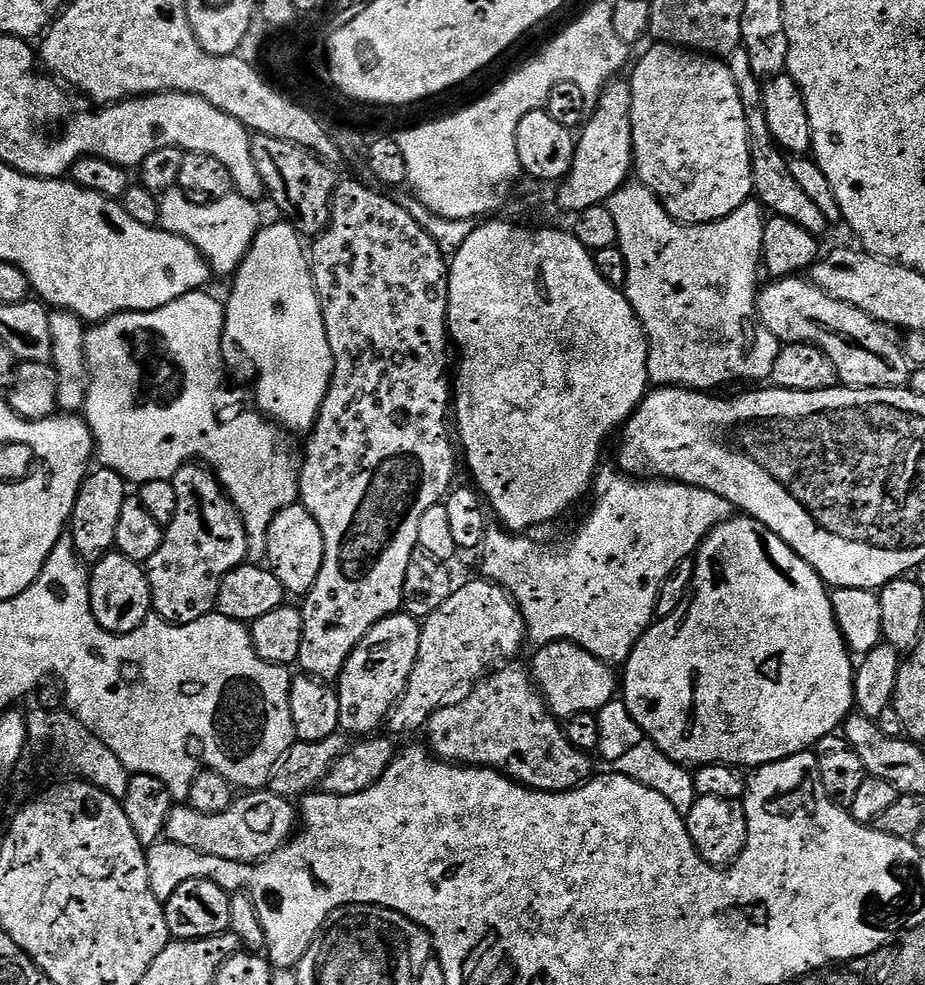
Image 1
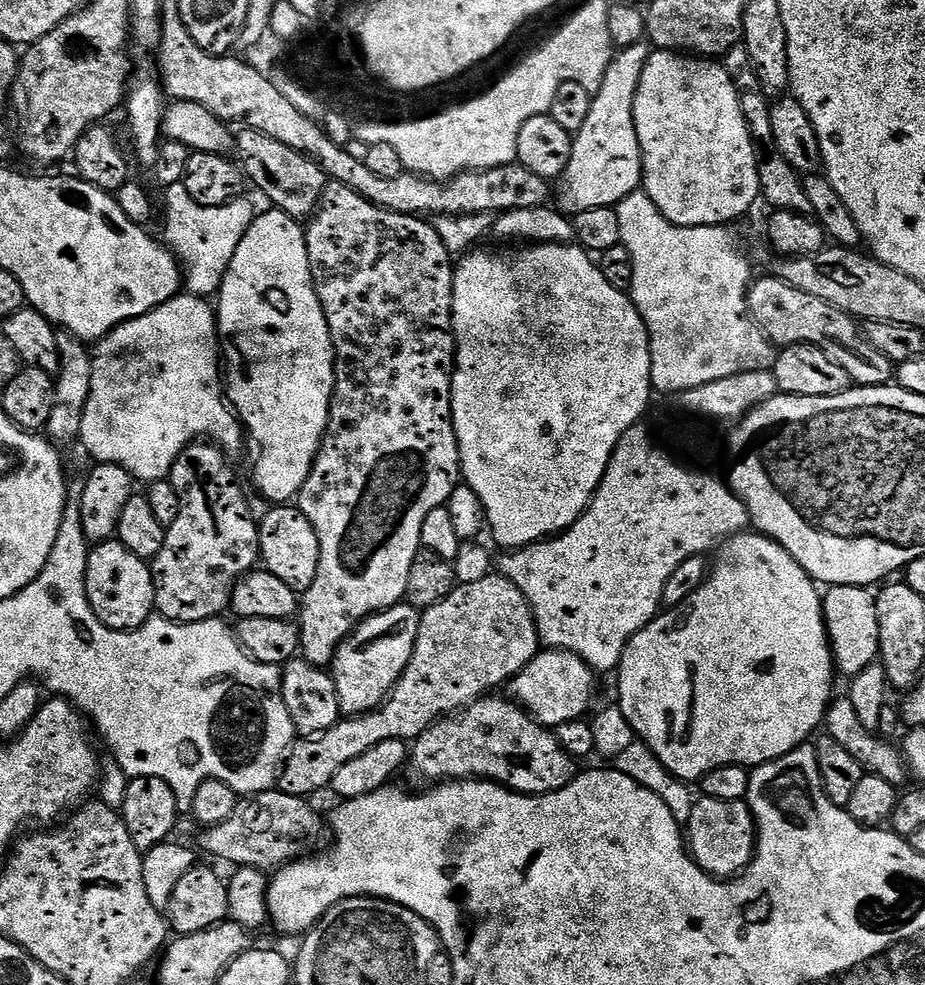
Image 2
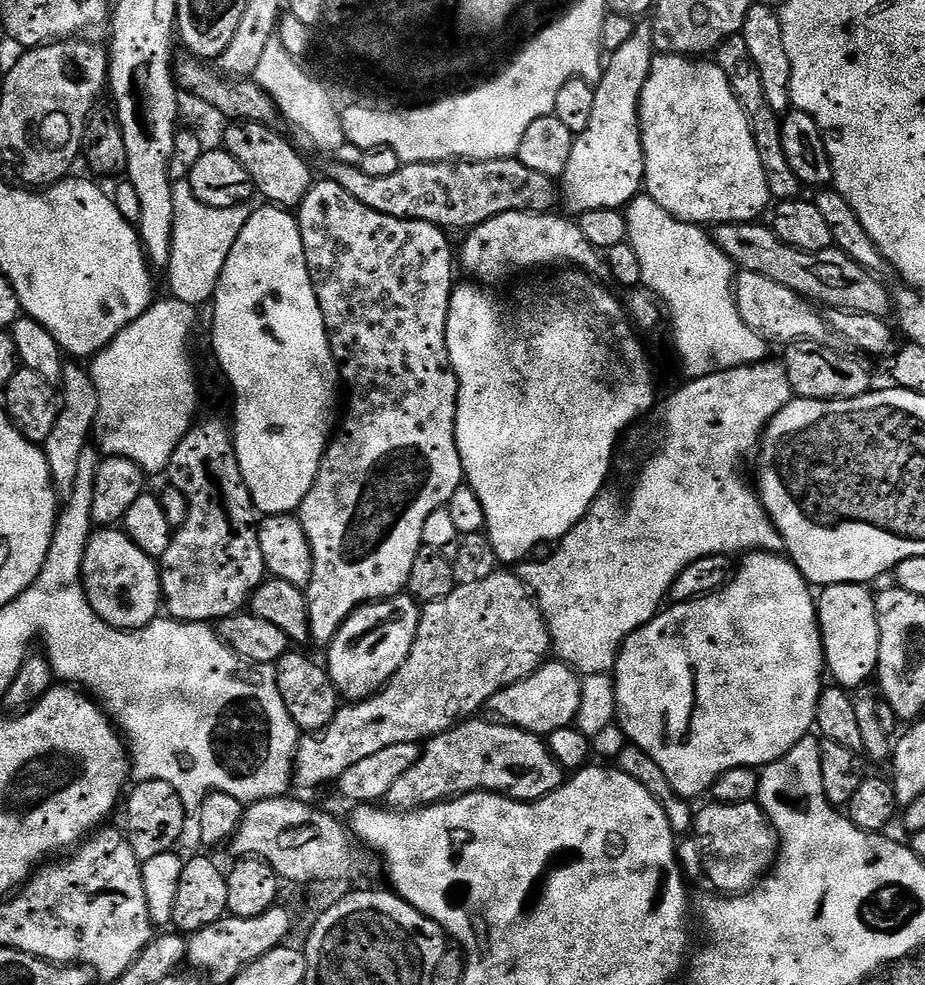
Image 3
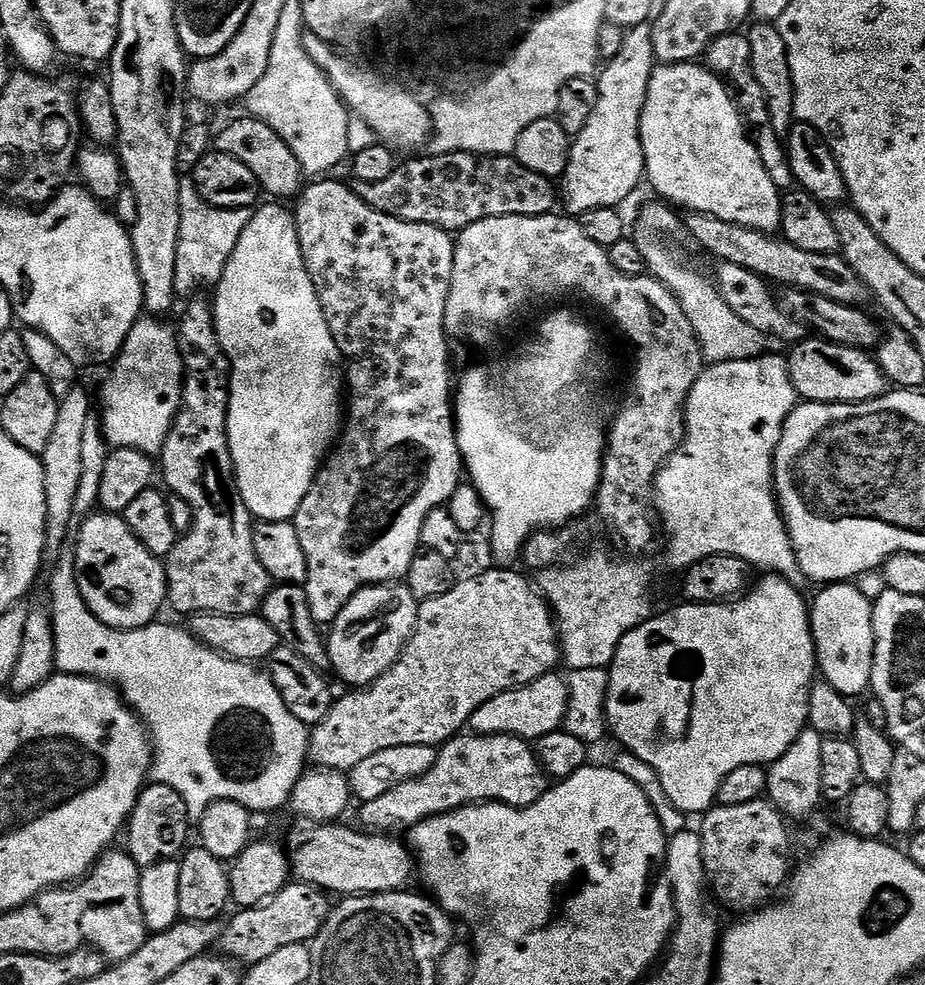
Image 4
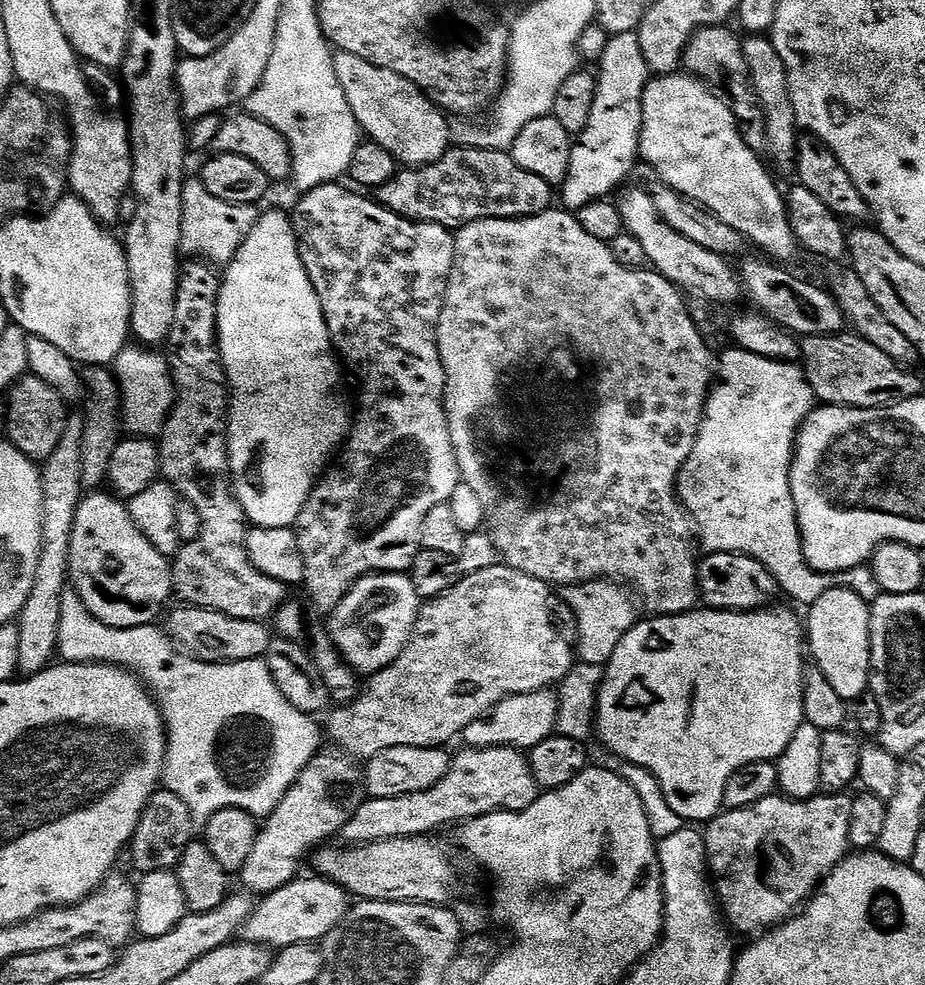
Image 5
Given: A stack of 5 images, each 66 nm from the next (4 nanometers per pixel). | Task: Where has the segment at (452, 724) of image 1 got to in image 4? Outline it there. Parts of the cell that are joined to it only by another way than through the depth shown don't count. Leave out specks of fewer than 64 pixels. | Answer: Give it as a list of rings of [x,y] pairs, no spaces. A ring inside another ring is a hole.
[[[461,734],[439,745],[434,766],[426,774],[386,790],[382,798],[363,801],[360,820],[376,834],[392,834],[399,824],[412,829],[431,816],[441,816],[468,804],[495,802],[511,808],[525,808],[542,798],[550,787],[550,777],[540,765],[535,747],[521,736]]]

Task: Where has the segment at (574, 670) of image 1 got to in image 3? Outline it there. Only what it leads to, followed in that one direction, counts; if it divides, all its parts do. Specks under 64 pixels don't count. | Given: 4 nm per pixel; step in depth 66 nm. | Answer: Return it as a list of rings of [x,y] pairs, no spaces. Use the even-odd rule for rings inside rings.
[[[552,658],[540,665],[534,674],[514,682],[509,688],[503,688],[486,705],[489,717],[505,724],[512,724],[532,732],[536,736],[548,737],[554,730],[573,727],[576,715],[582,703],[582,677],[569,664]]]

